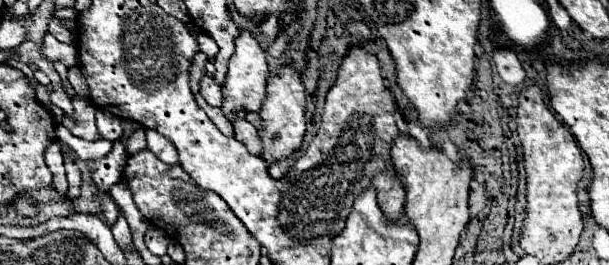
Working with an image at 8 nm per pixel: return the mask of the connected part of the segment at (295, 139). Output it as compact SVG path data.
M291 66L281 68L279 76L269 76L267 98L261 106L259 116L263 120L263 128L259 132L261 142L263 142L261 156L267 162L267 166L293 156L293 152L297 152L301 148L303 136L307 130L307 126L305 126L305 88L303 88L299 74Z

